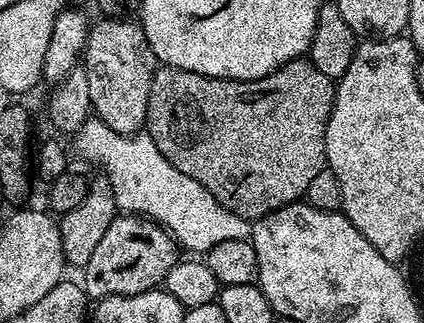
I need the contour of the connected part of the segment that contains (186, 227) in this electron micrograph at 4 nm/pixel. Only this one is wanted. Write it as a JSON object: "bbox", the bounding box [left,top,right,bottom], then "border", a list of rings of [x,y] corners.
{"bbox":[73,117,251,253],"border":[[[91,117],[73,139],[79,153],[88,162],[102,167],[101,174],[114,190],[119,212],[141,215],[159,223],[183,252],[204,253],[212,249],[212,245],[220,245],[220,241],[251,238],[251,220],[224,209],[224,205],[220,205],[220,201],[216,201],[200,181],[192,181],[192,177],[180,173],[180,169],[162,156],[160,149],[156,149],[149,134],[121,135],[108,129],[104,121]]]}

